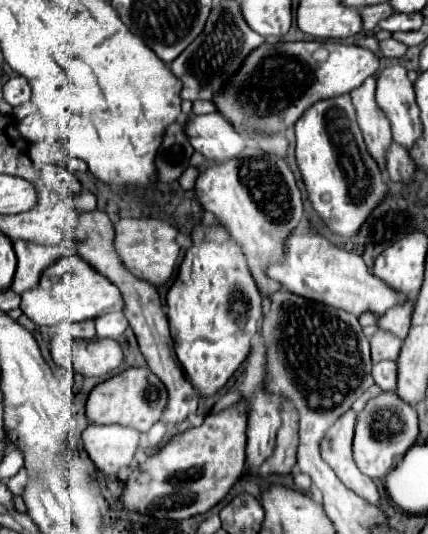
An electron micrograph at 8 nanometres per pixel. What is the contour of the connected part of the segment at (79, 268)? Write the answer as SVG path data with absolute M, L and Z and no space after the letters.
M63 256L41 274L39 286L21 294L21 310L39 326L55 326L61 322L85 322L97 320L107 312L123 312L125 300L115 284L103 274L95 272L79 256Z

